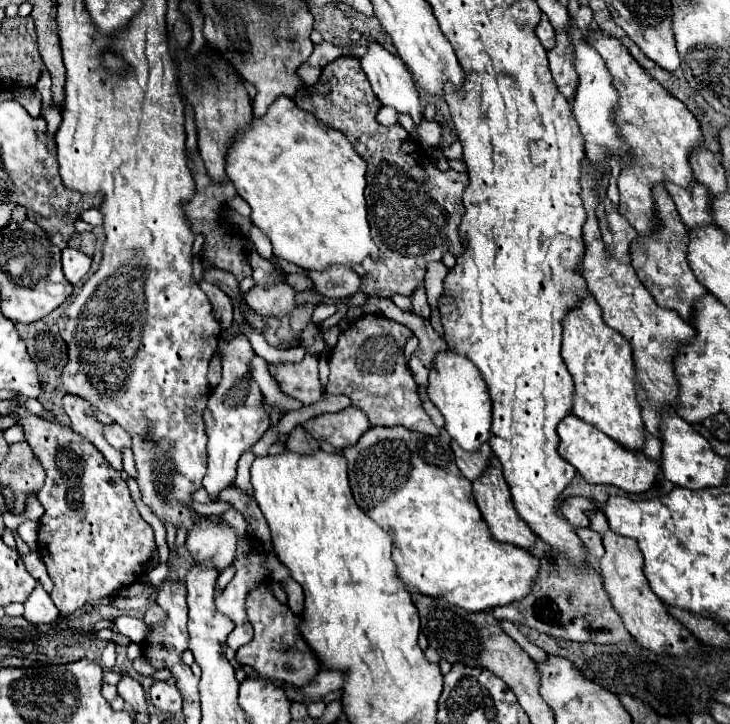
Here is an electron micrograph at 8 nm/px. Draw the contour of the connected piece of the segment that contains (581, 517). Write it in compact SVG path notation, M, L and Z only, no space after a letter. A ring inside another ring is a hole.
M581 495L577 497L567 497L561 505L559 505L563 517L571 523L575 528L587 527L589 519L585 515L585 511L599 511L597 503L593 499L585 499Z

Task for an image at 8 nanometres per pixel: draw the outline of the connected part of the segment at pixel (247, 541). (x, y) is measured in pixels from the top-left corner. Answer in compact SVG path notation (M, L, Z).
M229 507L225 513L219 515L219 519L223 523L227 523L229 527L235 529L237 533L237 539L239 539L239 545L237 545L237 553L235 553L235 559L233 559L233 567L235 567L235 577L231 579L231 583L219 593L219 597L215 599L217 603L217 609L227 615L233 623L235 623L235 629L229 633L227 637L227 647L231 647L233 651L237 651L241 645L247 645L251 639L253 639L253 627L249 623L249 617L247 617L247 611L245 611L245 599L249 597L249 591L257 589L261 585L261 581L267 581L269 579L269 563L267 563L267 553L263 551L261 543L255 541L249 531L247 531L247 521L245 517L235 509L235 507Z

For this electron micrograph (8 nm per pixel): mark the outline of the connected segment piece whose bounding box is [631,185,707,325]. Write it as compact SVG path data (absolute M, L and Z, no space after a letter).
M657 185L653 189L653 195L657 199L657 215L661 217L659 219L661 227L653 237L649 237L649 239L641 237L643 241L639 241L637 245L631 247L633 267L637 269L637 275L643 281L643 285L653 293L659 307L677 311L689 325L693 325L695 303L707 293L707 289L697 281L695 273L689 267L689 261L687 261L689 231L681 223L681 217L677 213L677 207L675 207L671 195L667 193L667 189L663 185Z

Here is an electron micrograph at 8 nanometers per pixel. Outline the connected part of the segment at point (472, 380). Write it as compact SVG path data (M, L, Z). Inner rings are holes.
M443 351L435 357L429 385L427 385L429 399L445 417L445 429L451 439L467 453L477 453L479 447L489 439L491 431L491 399L487 393L487 385L477 371L477 367L461 355L453 351Z

